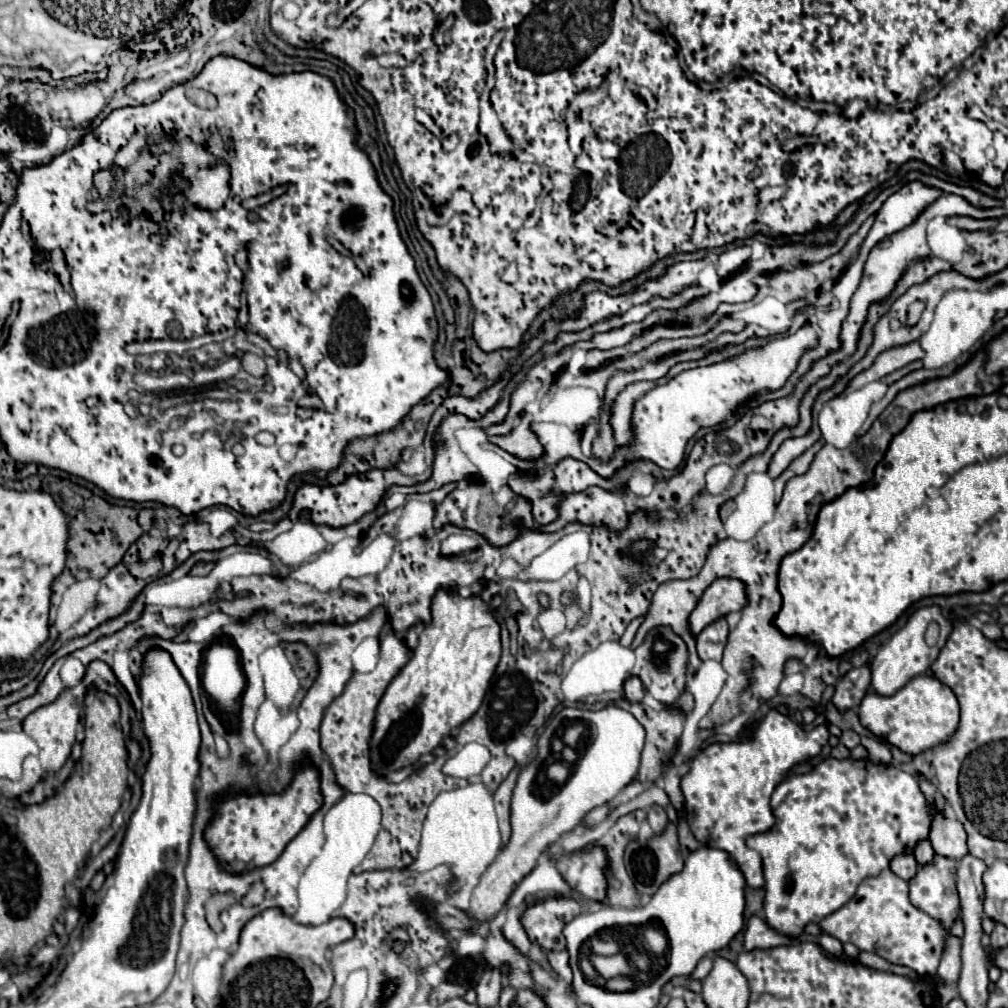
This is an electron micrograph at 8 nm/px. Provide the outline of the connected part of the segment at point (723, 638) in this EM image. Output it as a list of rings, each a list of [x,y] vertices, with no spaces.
[[[720,617],[714,623],[706,625],[706,629],[702,629],[702,633],[698,635],[698,643],[696,643],[700,659],[702,661],[708,661],[708,659],[720,661],[722,651],[728,641],[728,633],[730,633],[730,629],[726,623],[726,617]]]

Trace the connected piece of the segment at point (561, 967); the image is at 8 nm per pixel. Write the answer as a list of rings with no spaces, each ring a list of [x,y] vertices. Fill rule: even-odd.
[[[552,951],[552,953],[548,953],[548,961],[550,961],[550,965],[554,967],[554,971],[560,973],[560,977],[562,977],[566,983],[572,981],[572,977],[570,977],[572,973],[570,973],[570,965],[568,965],[568,951],[560,951],[560,953]]]

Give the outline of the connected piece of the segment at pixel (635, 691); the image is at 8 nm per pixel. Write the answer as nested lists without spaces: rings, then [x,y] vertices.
[[[630,677],[630,679],[626,679],[624,695],[626,695],[626,699],[632,701],[632,703],[642,701],[642,699],[644,699],[644,687],[642,687],[642,681],[640,681],[638,677]]]

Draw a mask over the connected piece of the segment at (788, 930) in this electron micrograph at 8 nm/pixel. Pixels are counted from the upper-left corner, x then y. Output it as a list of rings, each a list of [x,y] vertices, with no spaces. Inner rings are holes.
[[[826,757],[822,763],[818,763],[812,771],[802,773],[802,775],[792,775],[786,777],[772,793],[772,813],[776,817],[776,823],[772,829],[768,829],[766,833],[758,833],[752,835],[748,839],[748,845],[752,849],[756,849],[762,855],[762,863],[764,863],[764,877],[766,877],[766,897],[764,897],[764,919],[770,927],[774,927],[776,931],[784,933],[784,935],[800,935],[804,931],[806,923],[820,923],[826,915],[834,913],[836,909],[840,909],[846,901],[850,901],[850,897],[854,897],[858,885],[866,879],[866,877],[874,877],[880,875],[886,867],[890,867],[890,861],[896,855],[902,853],[912,853],[914,847],[922,841],[928,839],[930,835],[930,827],[932,827],[932,813],[930,813],[930,805],[926,803],[924,793],[920,791],[920,785],[916,781],[914,775],[892,767],[892,765],[876,765],[870,759],[834,759],[834,757]]]

